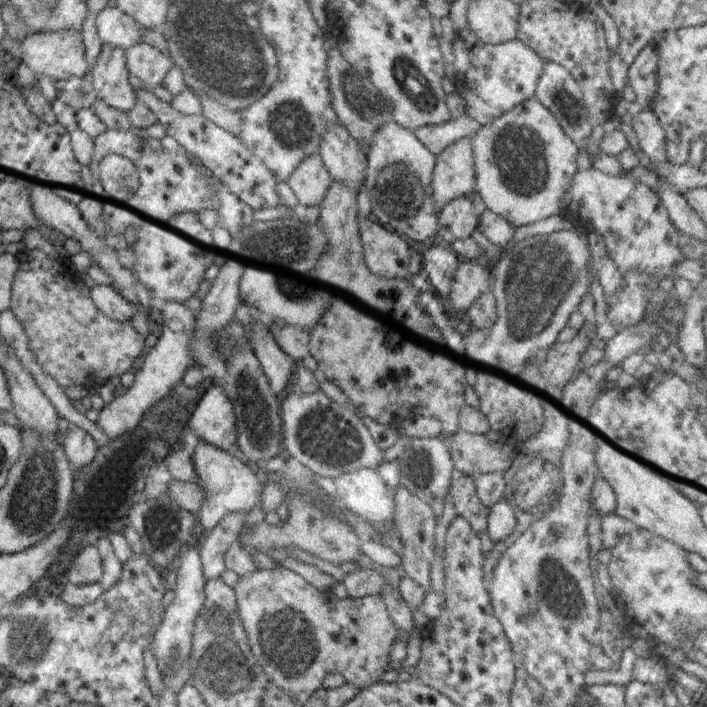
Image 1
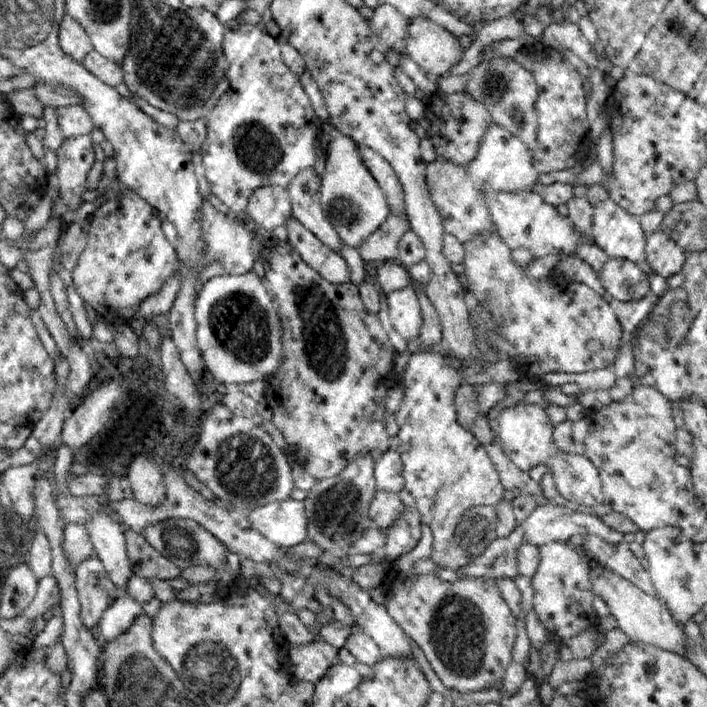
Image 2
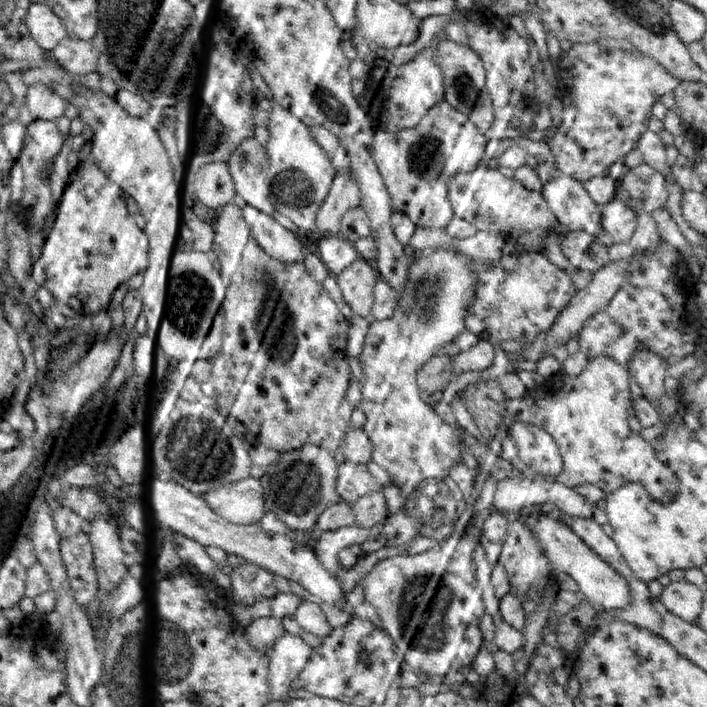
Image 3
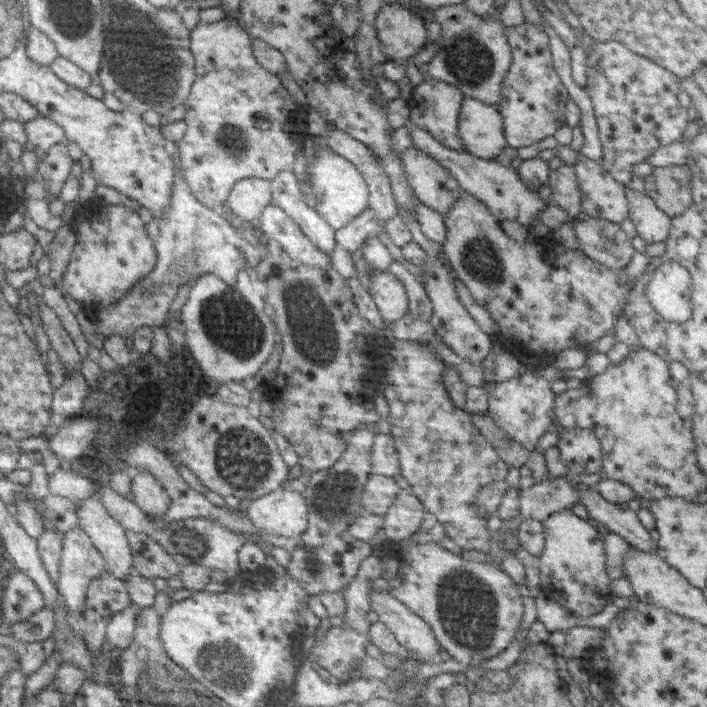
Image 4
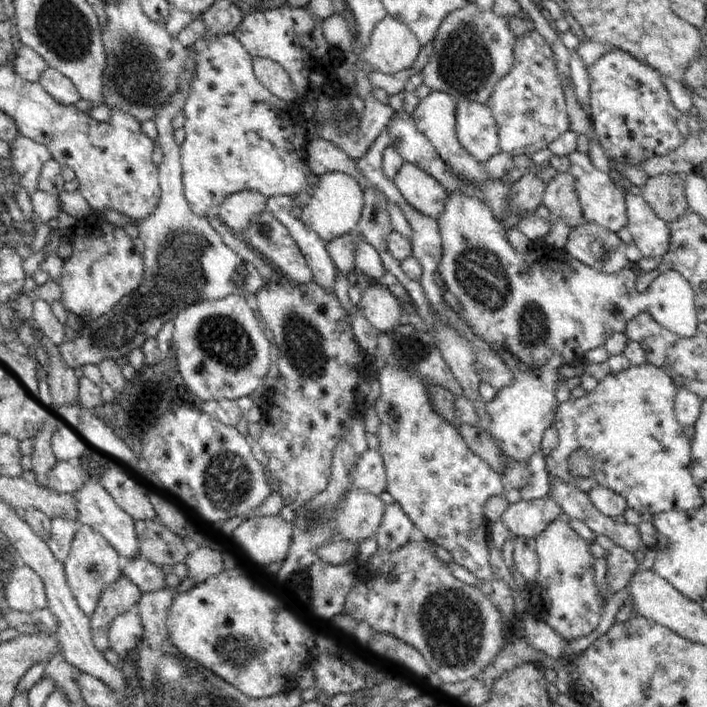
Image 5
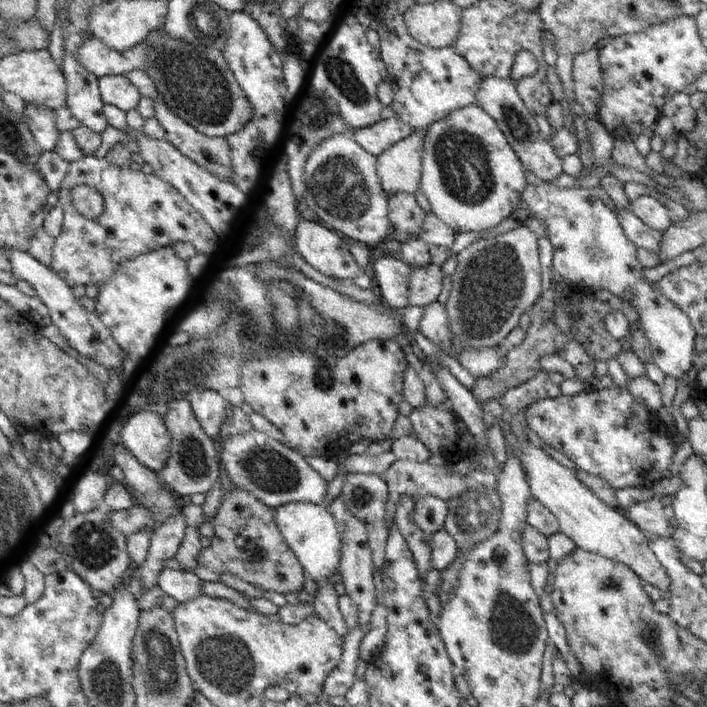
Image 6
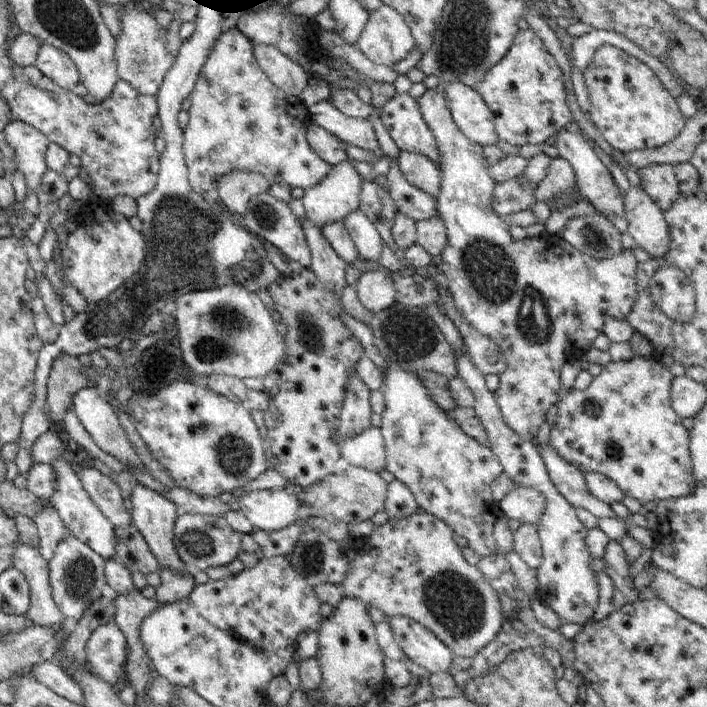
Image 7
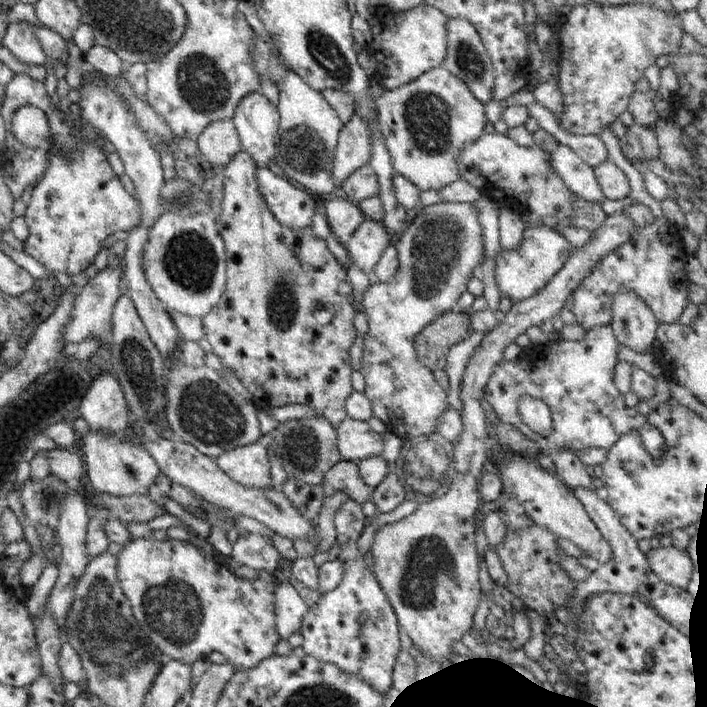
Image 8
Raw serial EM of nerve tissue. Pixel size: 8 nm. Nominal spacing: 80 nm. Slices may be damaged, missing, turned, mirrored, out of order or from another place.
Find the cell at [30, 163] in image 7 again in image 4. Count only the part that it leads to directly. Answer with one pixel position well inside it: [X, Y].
[42, 132]

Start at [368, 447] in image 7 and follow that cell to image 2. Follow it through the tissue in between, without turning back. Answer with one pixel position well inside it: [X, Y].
[388, 471]

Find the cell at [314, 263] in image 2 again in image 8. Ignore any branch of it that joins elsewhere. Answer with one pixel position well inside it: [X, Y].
[293, 208]

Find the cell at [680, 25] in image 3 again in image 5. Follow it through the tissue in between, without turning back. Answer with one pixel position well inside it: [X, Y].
[689, 2]

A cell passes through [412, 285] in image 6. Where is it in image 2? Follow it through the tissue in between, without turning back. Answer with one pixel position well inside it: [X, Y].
[404, 305]

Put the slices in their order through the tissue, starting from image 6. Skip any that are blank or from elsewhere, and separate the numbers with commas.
6, 1, 8, 3, 2, 4, 5, 7

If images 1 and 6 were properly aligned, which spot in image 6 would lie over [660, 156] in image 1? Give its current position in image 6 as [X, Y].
[601, 161]

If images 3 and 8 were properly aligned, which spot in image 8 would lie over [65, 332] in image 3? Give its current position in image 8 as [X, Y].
[44, 287]

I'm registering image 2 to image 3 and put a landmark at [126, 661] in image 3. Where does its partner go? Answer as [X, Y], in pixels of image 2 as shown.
[129, 675]

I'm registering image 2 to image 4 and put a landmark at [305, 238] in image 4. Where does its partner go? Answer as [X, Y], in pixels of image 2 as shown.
[318, 248]

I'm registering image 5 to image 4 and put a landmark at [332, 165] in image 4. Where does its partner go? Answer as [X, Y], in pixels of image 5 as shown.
[330, 178]

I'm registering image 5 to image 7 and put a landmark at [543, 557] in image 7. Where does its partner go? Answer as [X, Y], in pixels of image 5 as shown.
[538, 574]

